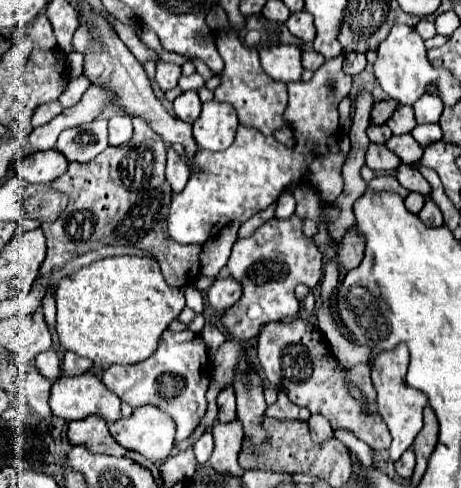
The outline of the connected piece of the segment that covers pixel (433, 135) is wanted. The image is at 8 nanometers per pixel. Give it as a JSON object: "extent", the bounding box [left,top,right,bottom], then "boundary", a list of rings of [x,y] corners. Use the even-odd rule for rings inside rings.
{"extent":[411,124,441,146],"boundary":[[[419,124],[411,130],[411,136],[421,144],[421,146],[427,146],[431,142],[437,142],[441,140],[441,128],[439,124]]]}

